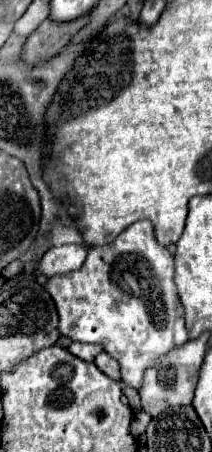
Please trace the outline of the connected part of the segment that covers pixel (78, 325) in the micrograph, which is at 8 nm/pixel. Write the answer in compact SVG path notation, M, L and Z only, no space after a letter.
M148 220L134 222L110 244L90 248L82 268L70 274L48 278L46 290L54 298L60 316L60 332L76 342L104 344L104 350L120 364L122 382L136 390L142 384L144 370L152 366L156 358L164 356L174 346L180 346L188 340L184 320L178 320L180 300L174 284L174 258L168 248L158 244L152 232L152 224Z

